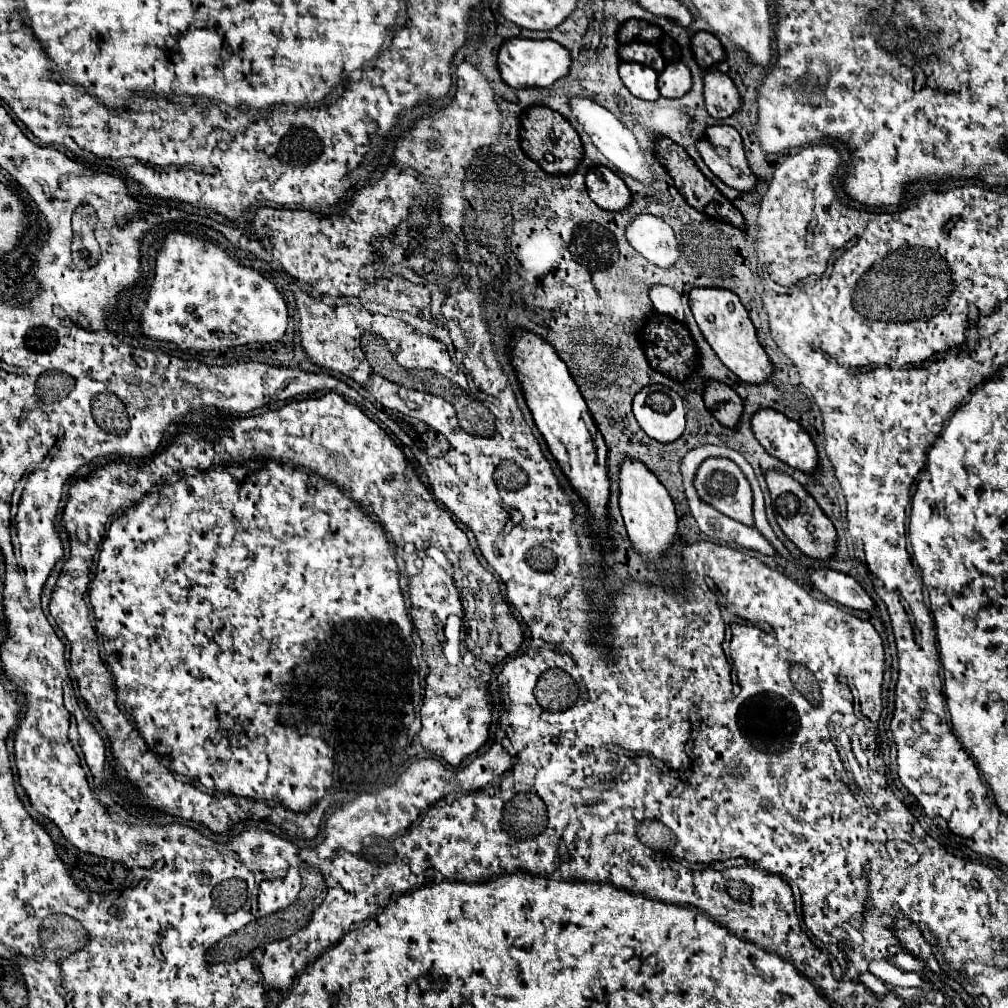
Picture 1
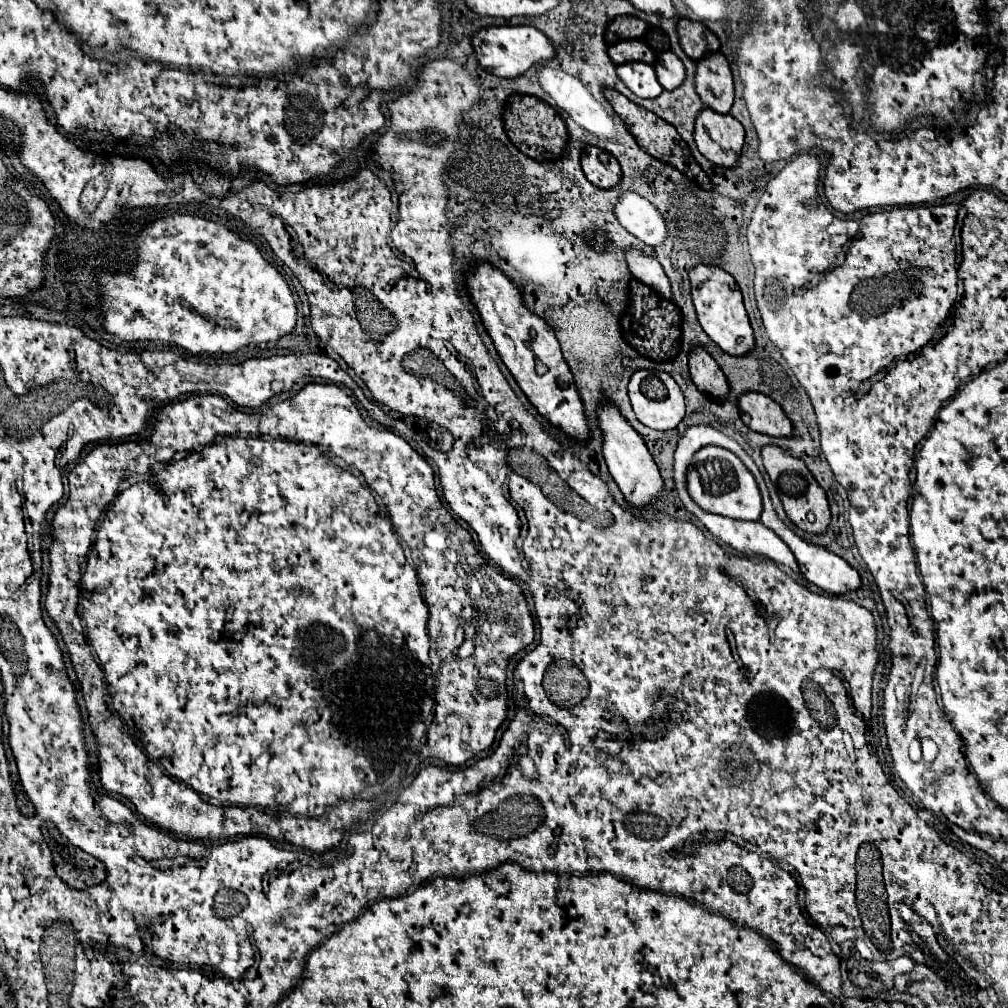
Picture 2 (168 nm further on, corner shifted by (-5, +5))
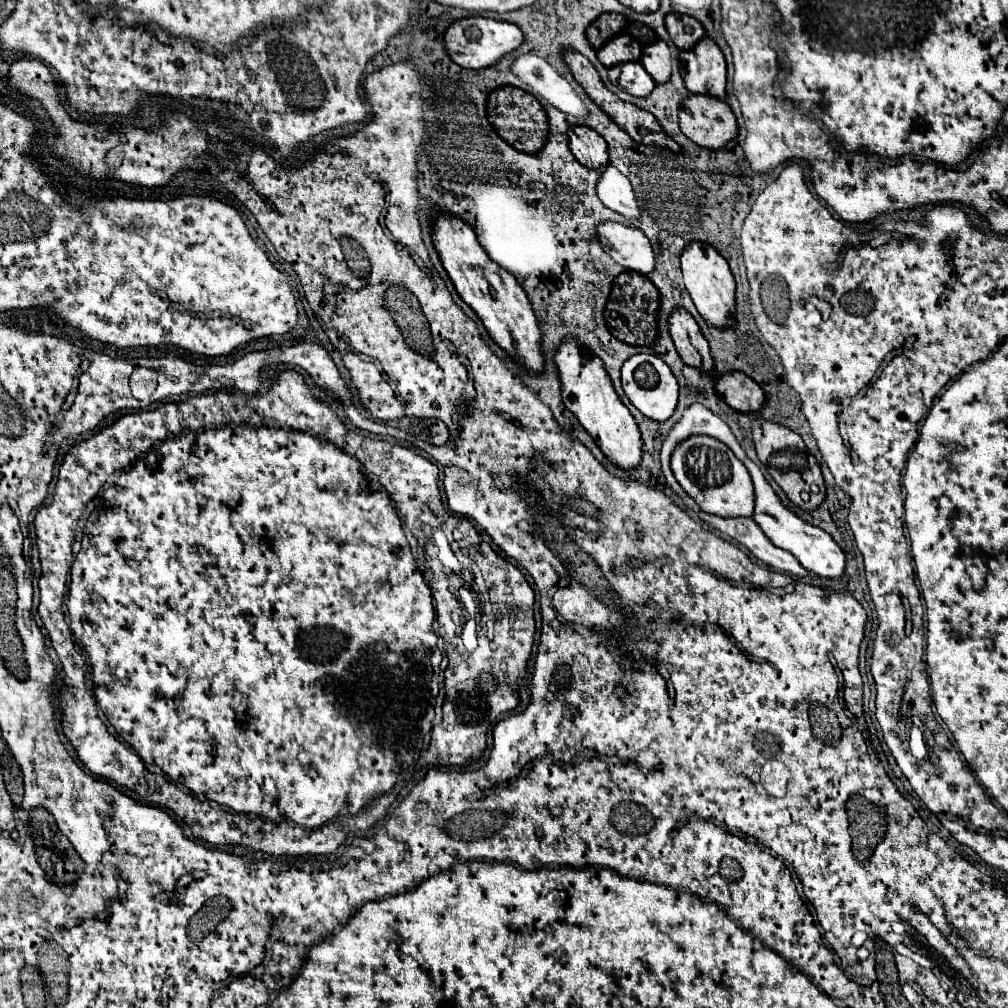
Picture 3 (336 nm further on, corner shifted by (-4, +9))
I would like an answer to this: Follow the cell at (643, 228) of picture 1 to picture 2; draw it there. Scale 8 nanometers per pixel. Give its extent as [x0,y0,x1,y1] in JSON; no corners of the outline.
[613,192,667,246]

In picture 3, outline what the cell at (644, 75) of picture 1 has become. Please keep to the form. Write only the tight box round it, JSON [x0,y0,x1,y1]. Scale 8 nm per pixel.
[610,62,656,96]

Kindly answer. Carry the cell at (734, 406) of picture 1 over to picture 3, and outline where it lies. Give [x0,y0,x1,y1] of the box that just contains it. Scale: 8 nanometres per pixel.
[670,310,714,374]

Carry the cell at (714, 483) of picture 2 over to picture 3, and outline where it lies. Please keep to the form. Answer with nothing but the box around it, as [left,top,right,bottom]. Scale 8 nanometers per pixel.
[672,436,754,516]

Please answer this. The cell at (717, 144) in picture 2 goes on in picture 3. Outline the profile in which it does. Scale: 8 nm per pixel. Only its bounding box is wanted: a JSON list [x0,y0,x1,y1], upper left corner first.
[680,94,738,150]

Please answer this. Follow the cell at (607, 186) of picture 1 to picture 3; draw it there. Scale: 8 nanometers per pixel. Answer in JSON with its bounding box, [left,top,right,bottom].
[568,126,608,170]

